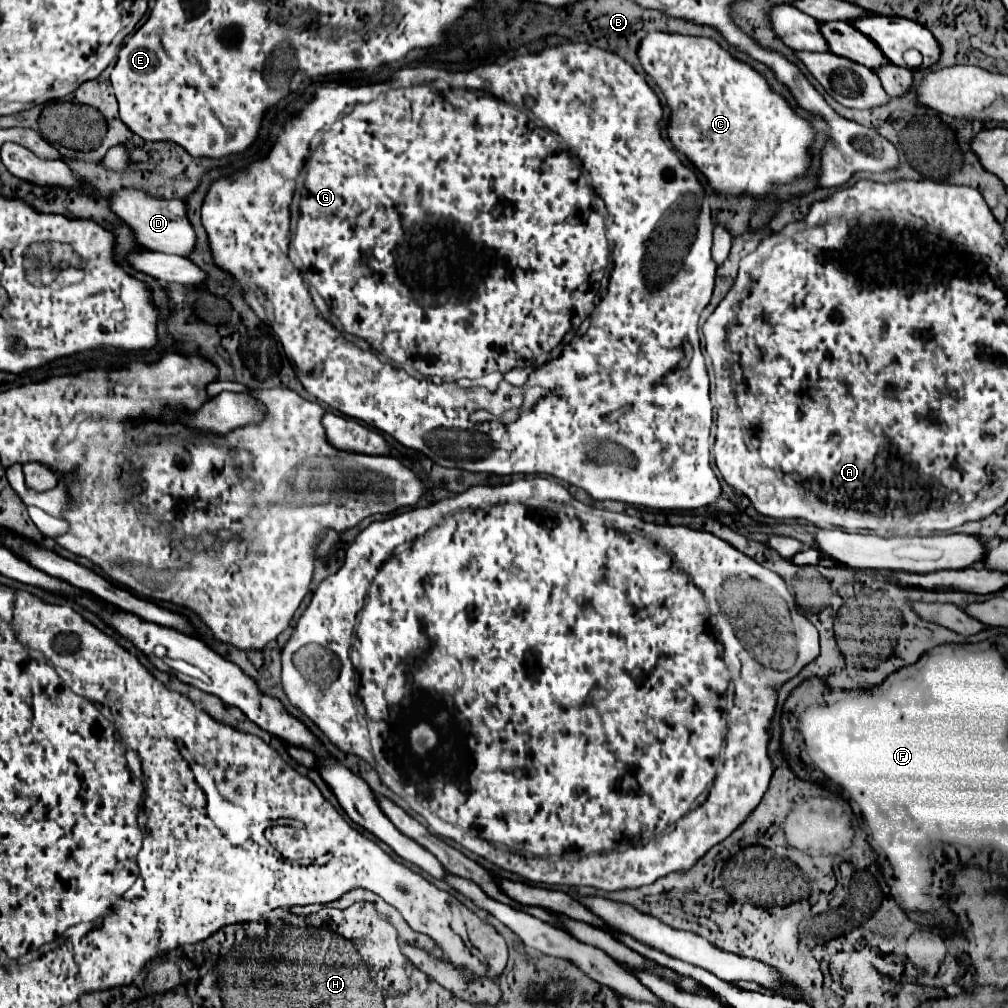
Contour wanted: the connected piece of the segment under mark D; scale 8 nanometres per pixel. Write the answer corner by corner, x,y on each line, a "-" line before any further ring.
122,188
120,192
114,192
108,196
108,208
130,228
130,232
134,234
134,240
142,248
164,252
164,254
190,256
196,242
196,234
188,222
182,200
160,200
136,188

